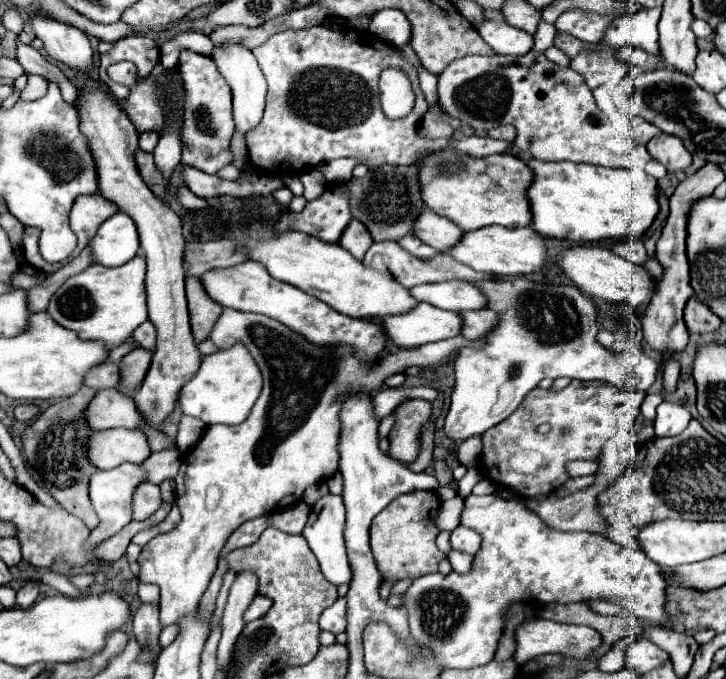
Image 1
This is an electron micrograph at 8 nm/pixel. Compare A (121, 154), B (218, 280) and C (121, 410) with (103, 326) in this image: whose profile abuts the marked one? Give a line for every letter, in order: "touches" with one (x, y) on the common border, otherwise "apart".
A: touches (144, 284)
B: apart
C: apart

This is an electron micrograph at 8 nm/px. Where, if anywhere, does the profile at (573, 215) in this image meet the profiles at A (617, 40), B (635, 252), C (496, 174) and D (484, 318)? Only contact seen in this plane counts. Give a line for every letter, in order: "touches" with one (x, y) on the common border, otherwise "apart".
A: apart
B: touches (628, 238)
C: touches (529, 185)
D: apart

